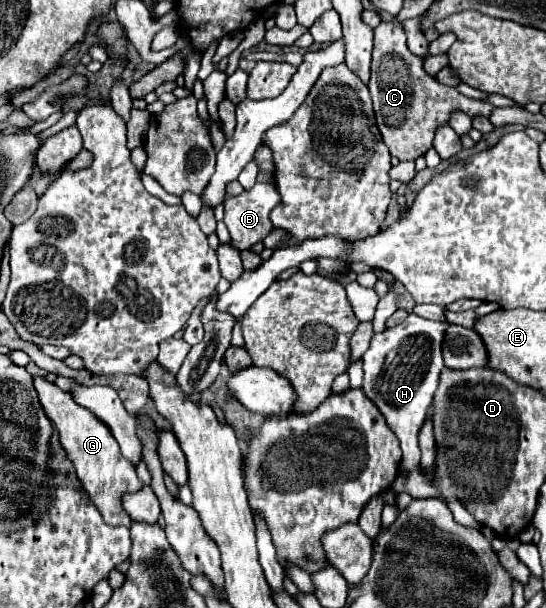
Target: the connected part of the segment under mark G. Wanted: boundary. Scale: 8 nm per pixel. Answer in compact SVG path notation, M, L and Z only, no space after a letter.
M36 375L34 387L38 391L40 403L48 415L48 419L54 423L54 427L60 433L60 443L66 449L70 461L74 463L76 475L82 481L84 491L96 503L104 521L108 525L130 525L130 517L128 517L128 513L124 513L124 509L120 505L120 493L140 489L142 481L138 479L134 465L128 459L124 459L124 455L120 453L118 441L114 439L108 425L102 423L96 415L92 415L90 409L78 405L74 401L72 393L62 391L56 383L48 381L46 377Z

